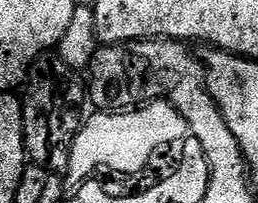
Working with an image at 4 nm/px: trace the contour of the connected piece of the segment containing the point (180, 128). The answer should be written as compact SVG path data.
M155 99L146 105L139 111L125 115L107 115L105 113L108 112L97 111L93 117L88 116L74 139L66 176L78 179L101 163L109 163L111 167L123 171L133 171L145 163L152 146L167 147L171 141L181 140L190 132L188 121L169 101Z

